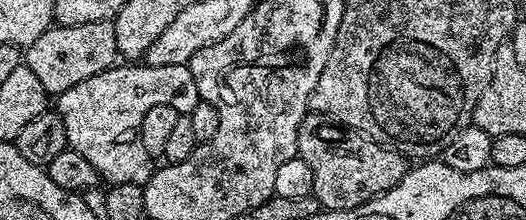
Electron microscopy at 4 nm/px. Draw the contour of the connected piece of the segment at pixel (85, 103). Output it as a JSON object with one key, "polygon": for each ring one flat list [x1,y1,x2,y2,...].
{"polygon":[[115,64,96,76,88,76,88,80,80,80,80,84,57,95,56,113,64,124,67,147,86,157,92,163,92,168,96,168,103,183,131,182,143,187,152,173,151,156,144,152,144,144,140,144,138,139,140,124,144,124,144,115,151,108,171,106,176,108,179,116,188,116,199,100,196,84,190,80,189,65,154,67,147,64]]}

